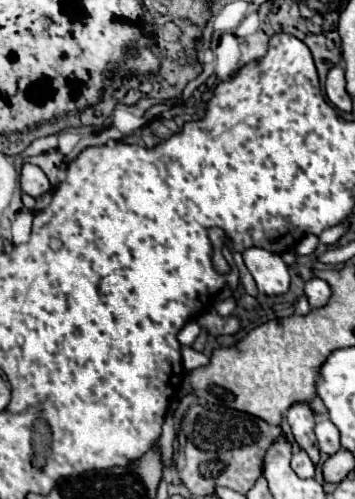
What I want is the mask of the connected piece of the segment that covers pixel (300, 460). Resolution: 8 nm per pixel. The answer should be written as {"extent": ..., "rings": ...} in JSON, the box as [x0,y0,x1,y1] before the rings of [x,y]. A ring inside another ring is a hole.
{"extent":[290,450,314,478],"rings":[[[298,450],[294,456],[292,456],[292,462],[290,462],[292,470],[300,476],[300,478],[314,478],[314,464],[312,460],[306,456],[306,452]]]}

